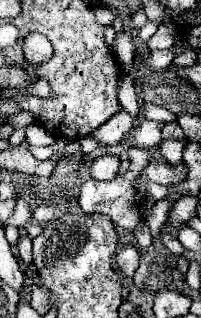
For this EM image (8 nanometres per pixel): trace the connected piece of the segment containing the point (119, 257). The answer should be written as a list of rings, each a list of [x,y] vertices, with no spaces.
[[[124,246],[118,254],[116,254],[116,262],[122,270],[122,274],[134,274],[138,268],[138,250],[134,246]]]

